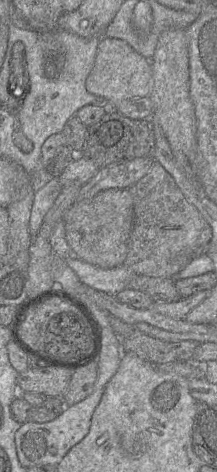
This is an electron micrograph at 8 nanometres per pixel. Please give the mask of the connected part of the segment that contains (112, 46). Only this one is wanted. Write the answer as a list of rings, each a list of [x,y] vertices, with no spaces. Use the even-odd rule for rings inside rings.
[[[100,38],[93,68],[85,82],[89,93],[107,101],[106,112],[115,111],[120,101],[138,97],[149,97],[152,89],[152,67],[149,60],[137,53],[125,41]]]

